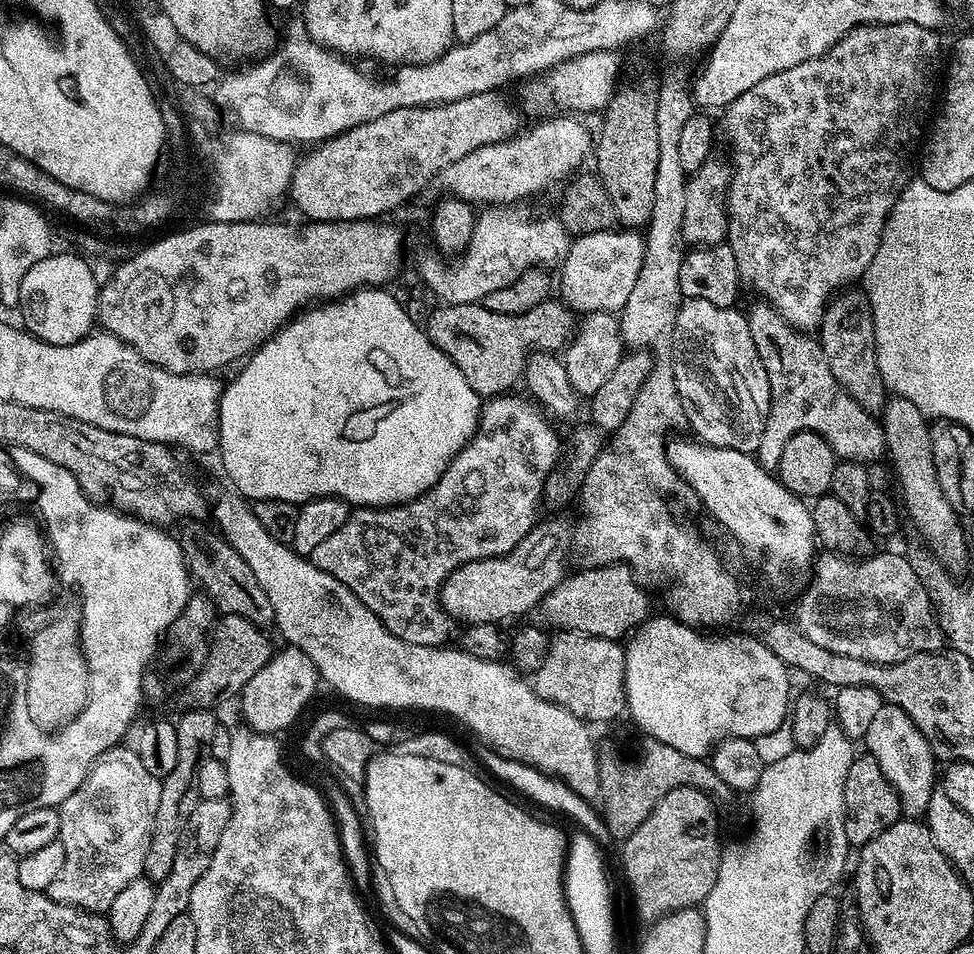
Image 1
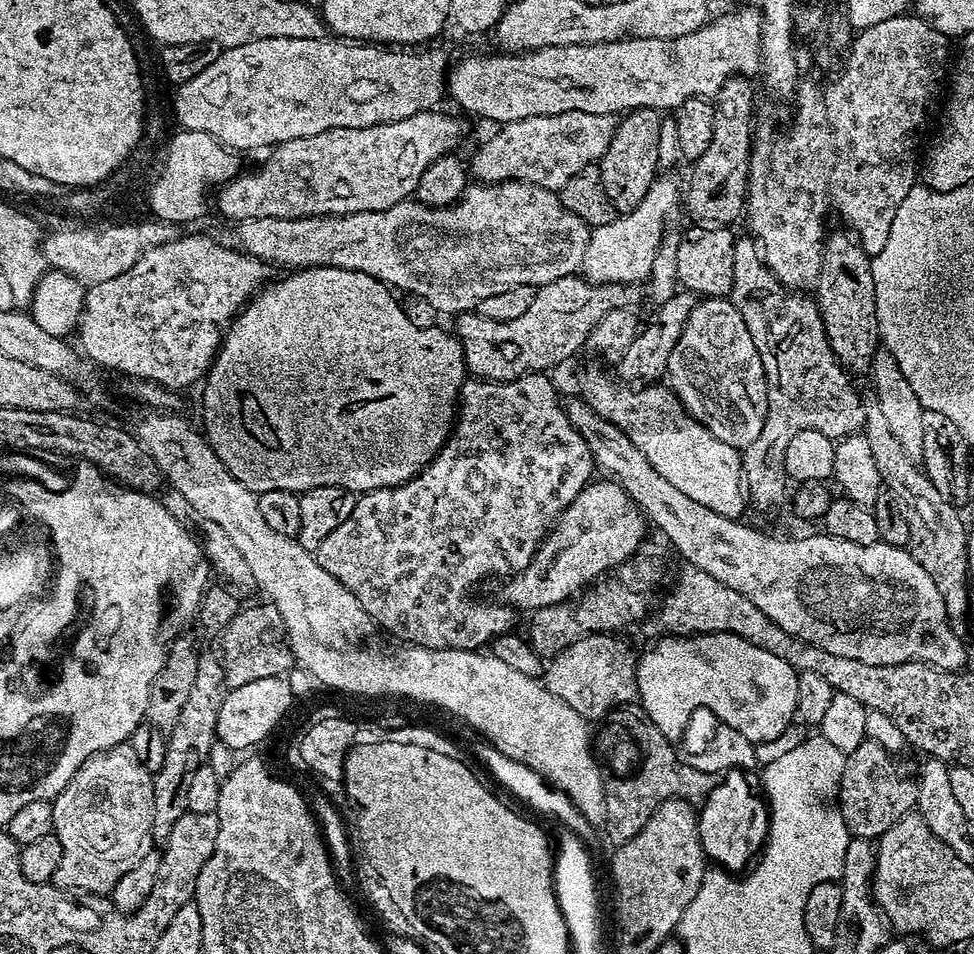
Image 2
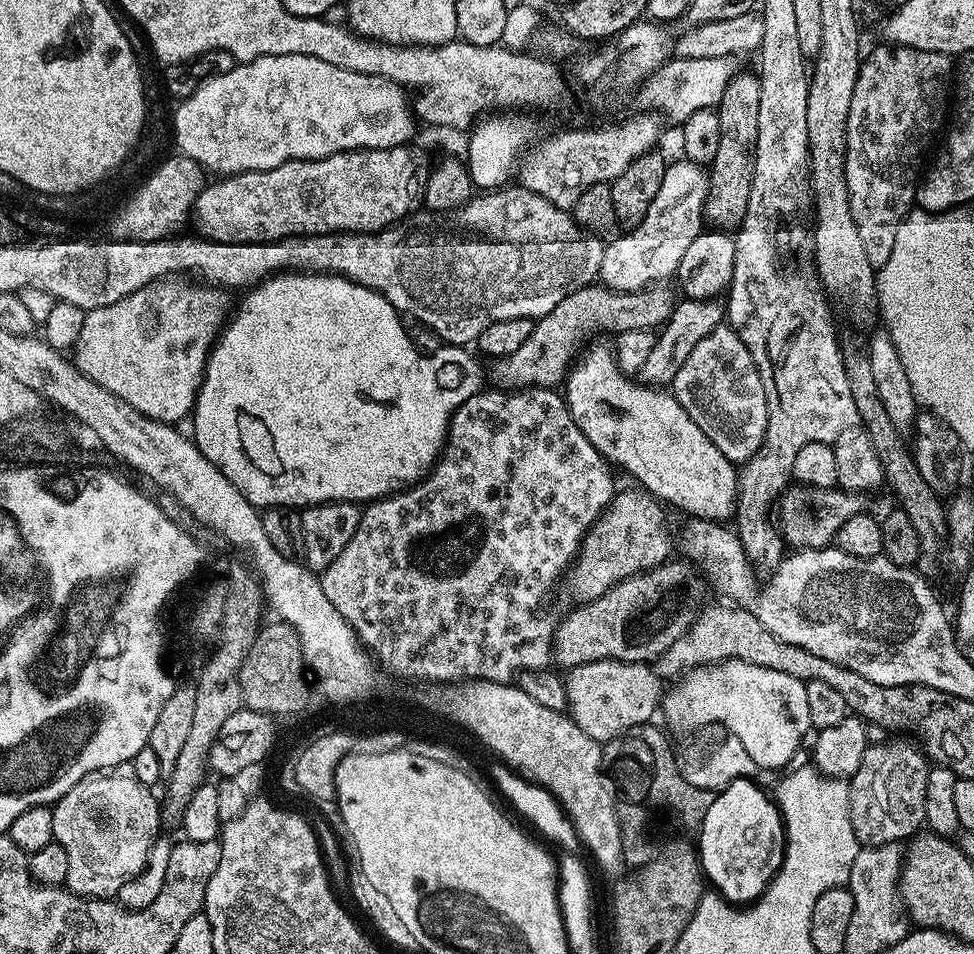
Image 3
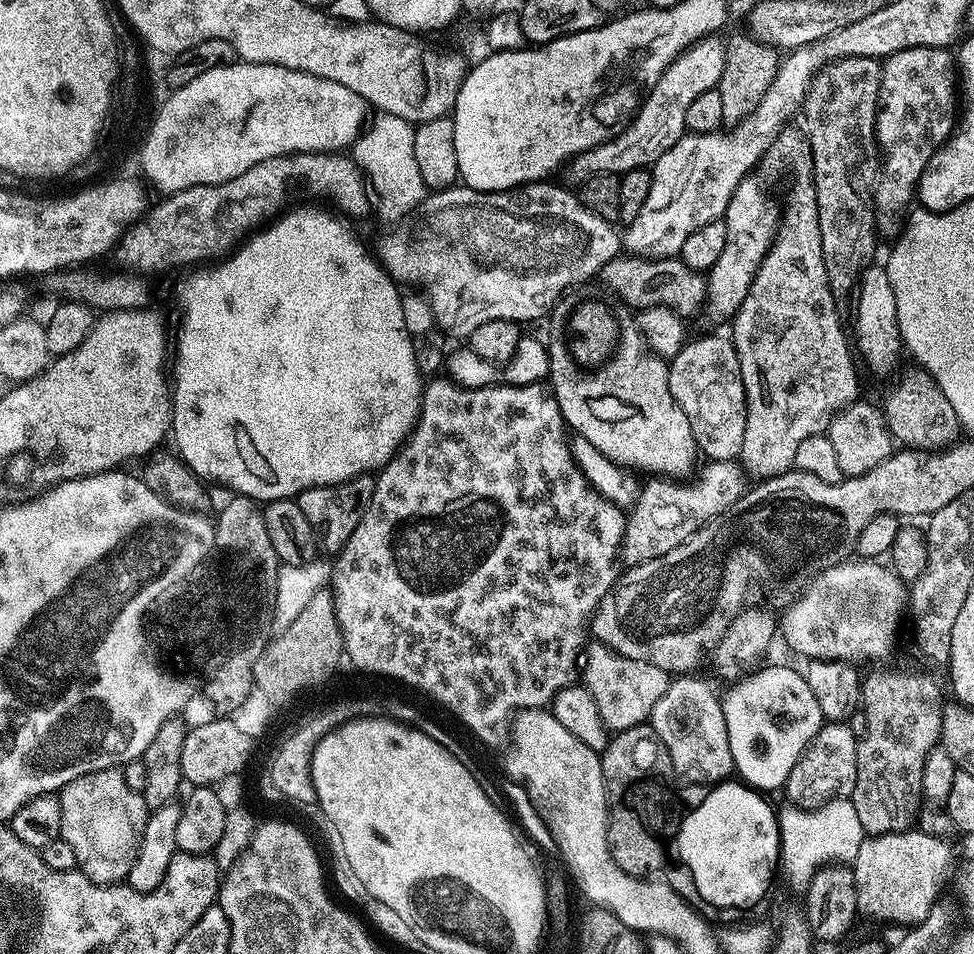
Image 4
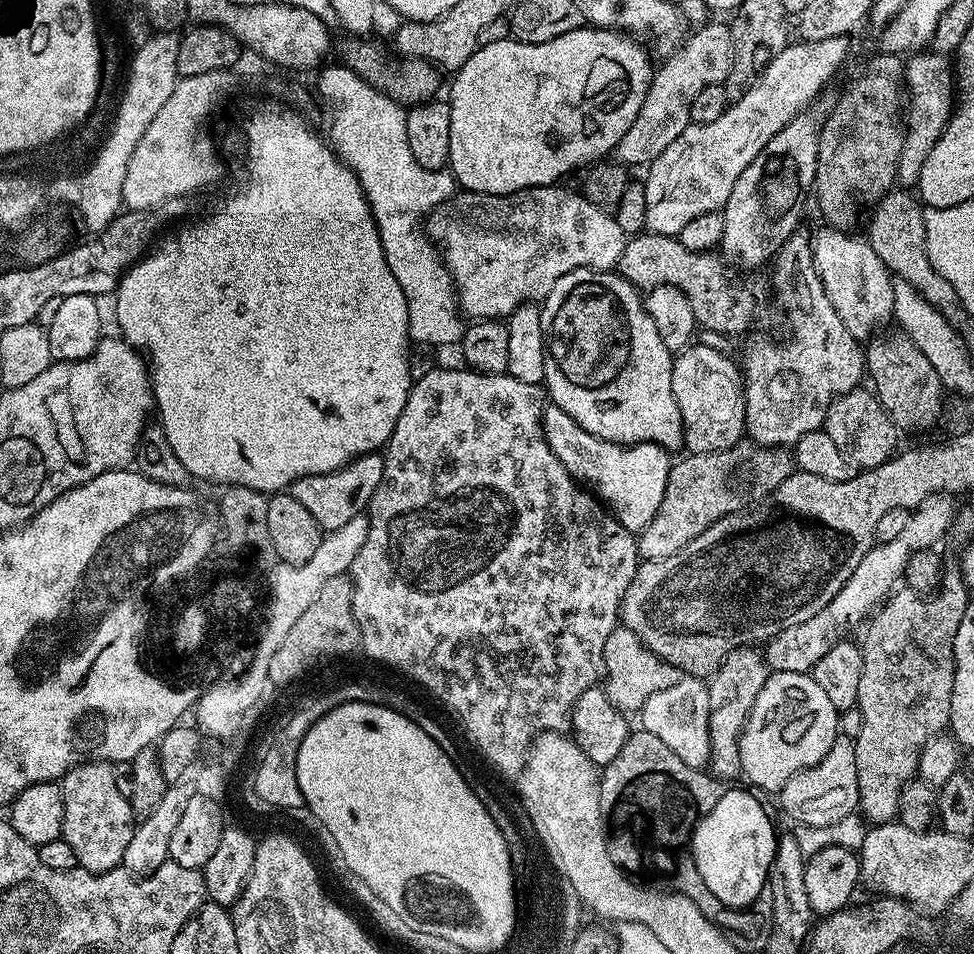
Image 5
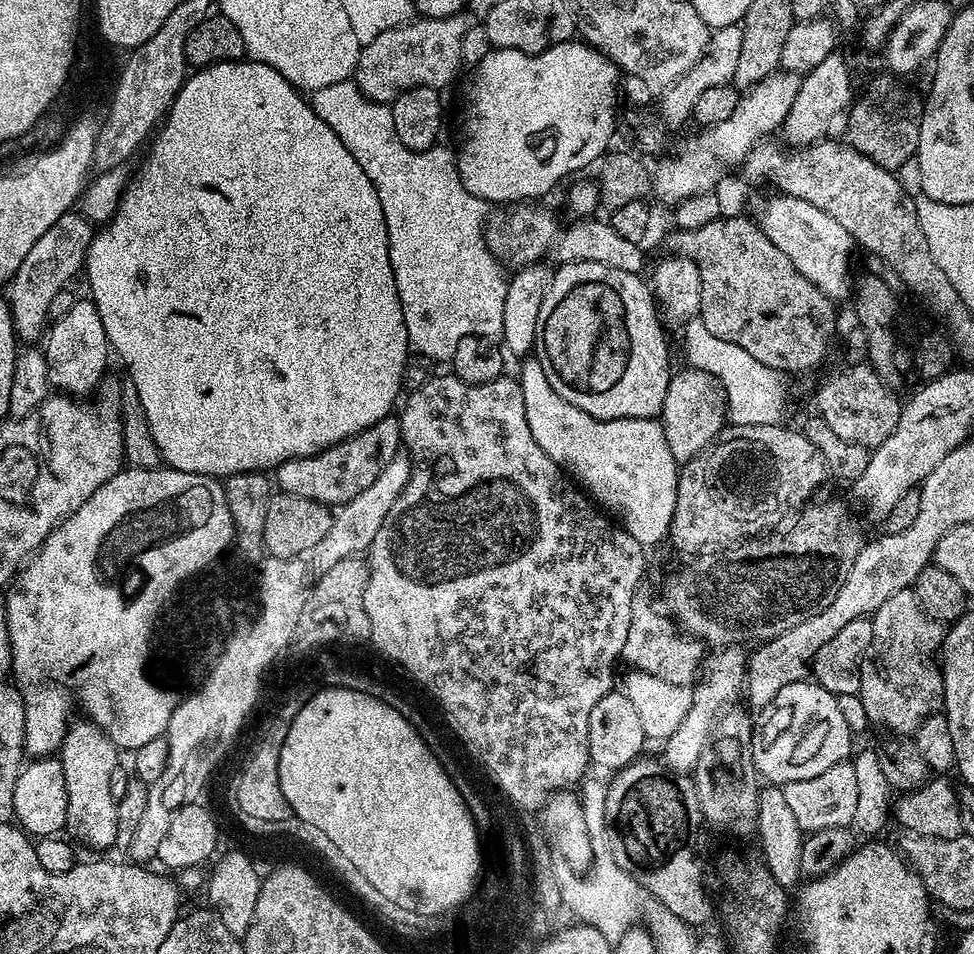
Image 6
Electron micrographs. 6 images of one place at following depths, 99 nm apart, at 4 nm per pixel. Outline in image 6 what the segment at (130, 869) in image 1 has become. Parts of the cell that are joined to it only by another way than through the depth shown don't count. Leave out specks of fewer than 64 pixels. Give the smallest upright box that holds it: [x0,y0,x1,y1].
[58,718,118,848]

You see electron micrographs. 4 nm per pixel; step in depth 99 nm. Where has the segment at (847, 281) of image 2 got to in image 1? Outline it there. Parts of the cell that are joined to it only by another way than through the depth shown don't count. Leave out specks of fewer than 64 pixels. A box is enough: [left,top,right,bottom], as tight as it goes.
[818,290,890,414]

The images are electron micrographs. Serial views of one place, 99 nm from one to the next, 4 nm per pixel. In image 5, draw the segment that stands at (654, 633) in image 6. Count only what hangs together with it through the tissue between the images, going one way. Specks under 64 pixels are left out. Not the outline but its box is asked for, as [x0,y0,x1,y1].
[602,626,682,714]

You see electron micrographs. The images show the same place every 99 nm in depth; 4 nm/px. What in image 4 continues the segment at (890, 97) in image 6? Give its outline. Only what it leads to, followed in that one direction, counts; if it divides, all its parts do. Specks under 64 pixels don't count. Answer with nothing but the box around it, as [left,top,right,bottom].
[802,56,882,306]

